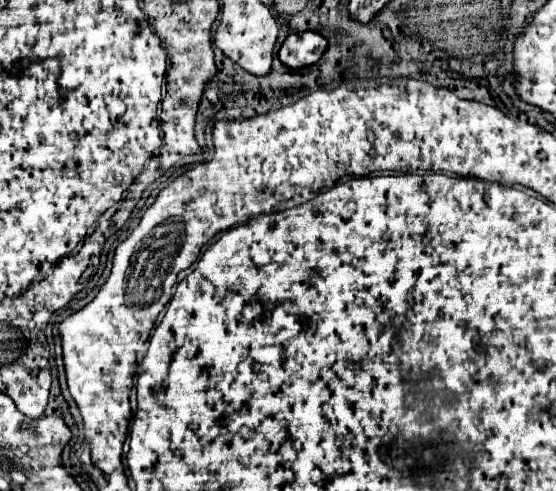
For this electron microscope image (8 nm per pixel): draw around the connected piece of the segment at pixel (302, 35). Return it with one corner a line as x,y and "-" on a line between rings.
297,32
287,36
279,50
279,60
289,68
305,68
315,64
327,50
327,42
317,32

